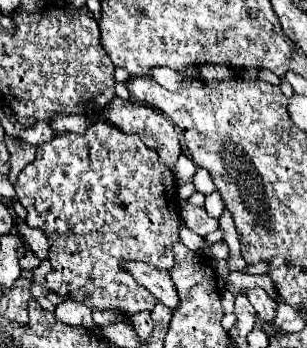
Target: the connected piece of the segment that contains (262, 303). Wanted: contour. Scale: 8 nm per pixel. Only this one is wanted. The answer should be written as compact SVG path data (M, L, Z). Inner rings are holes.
M250 289L248 293L248 299L250 299L250 303L254 305L254 309L256 309L256 313L258 313L258 317L262 319L262 321L268 321L268 323L274 323L274 319L276 319L276 309L278 309L278 303L274 301L274 299L270 299L262 289Z

